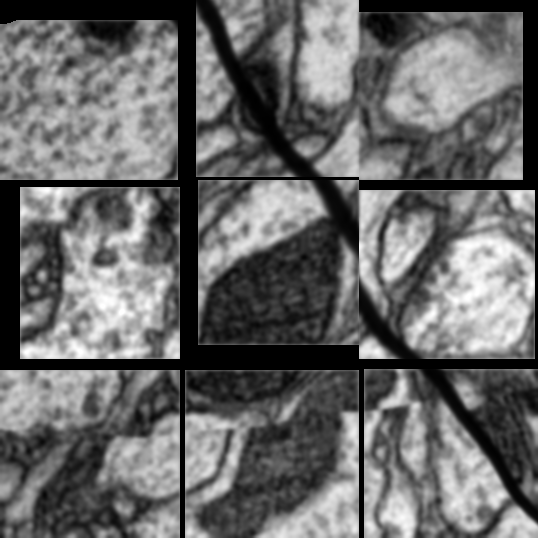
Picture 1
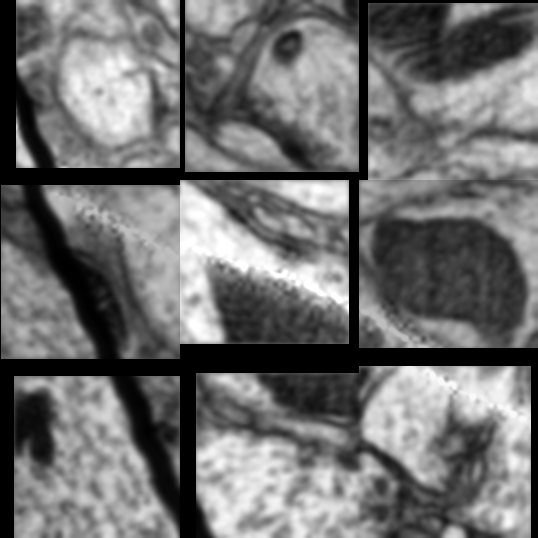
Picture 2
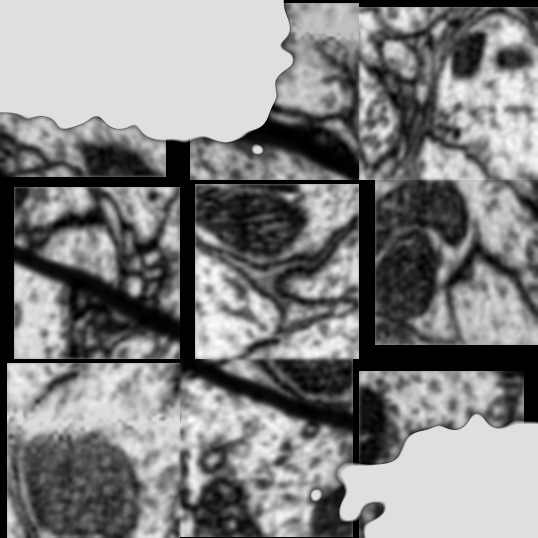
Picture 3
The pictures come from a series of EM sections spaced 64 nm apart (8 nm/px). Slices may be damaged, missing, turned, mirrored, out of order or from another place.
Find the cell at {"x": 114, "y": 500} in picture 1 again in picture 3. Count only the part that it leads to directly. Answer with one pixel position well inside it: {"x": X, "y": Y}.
{"x": 132, "y": 289}

